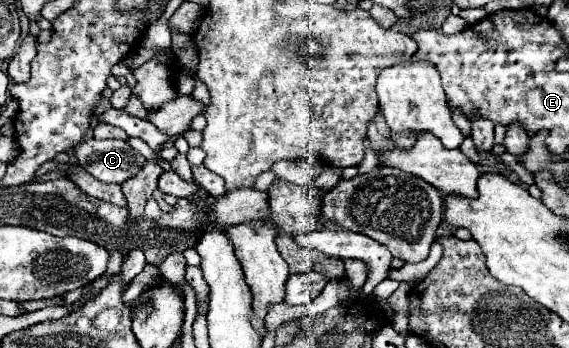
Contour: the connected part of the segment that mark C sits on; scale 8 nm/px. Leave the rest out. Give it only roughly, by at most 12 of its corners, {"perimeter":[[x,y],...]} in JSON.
{"perimeter":[[86,140],[78,164],[96,180],[122,184],[146,162],[124,140]]}

